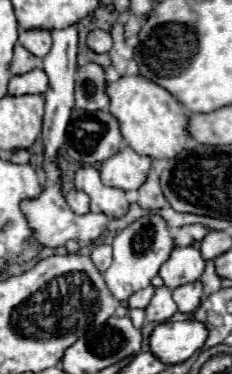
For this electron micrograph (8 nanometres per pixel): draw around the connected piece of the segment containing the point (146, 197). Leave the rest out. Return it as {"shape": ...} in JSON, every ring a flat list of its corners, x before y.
{"shape":[[150,169,144,185,138,189,138,205,144,209,162,209,168,205,160,189,160,175,156,173,156,169]]}

